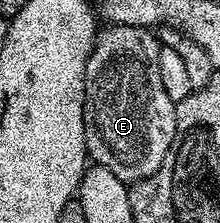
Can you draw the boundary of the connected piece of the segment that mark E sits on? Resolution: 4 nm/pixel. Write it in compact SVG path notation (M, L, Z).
M112 24L104 27L96 35L95 49L91 51L91 57L87 60L85 66L85 74L83 75L83 121L85 122L85 146L87 147L87 155L98 167L105 170L111 170L113 174L117 174L117 178L121 178L124 184L130 186L136 180L144 180L146 176L151 176L161 166L161 162L165 162L165 154L169 154L169 146L175 137L175 105L176 101L169 98L169 94L165 94L165 86L161 86L161 70L159 69L159 49L160 41L154 31L146 28L138 28L137 26L125 26L124 24Z

